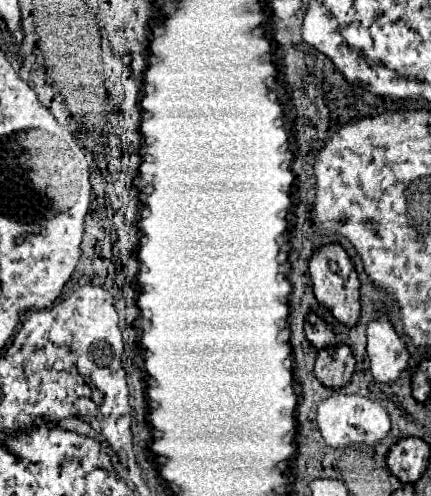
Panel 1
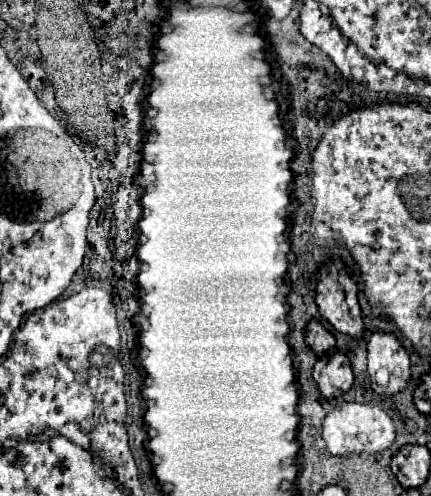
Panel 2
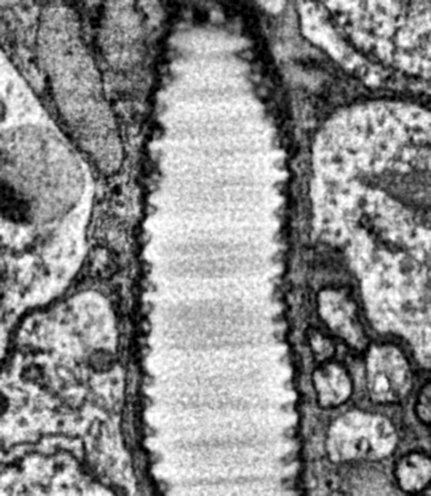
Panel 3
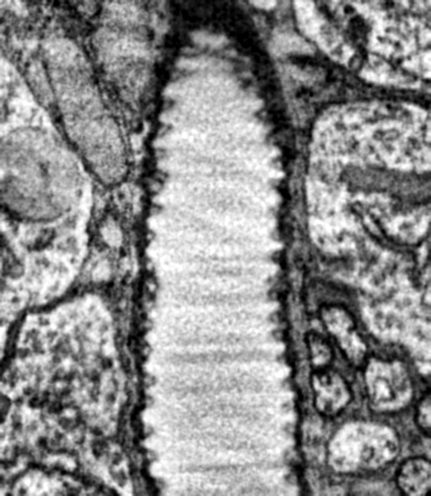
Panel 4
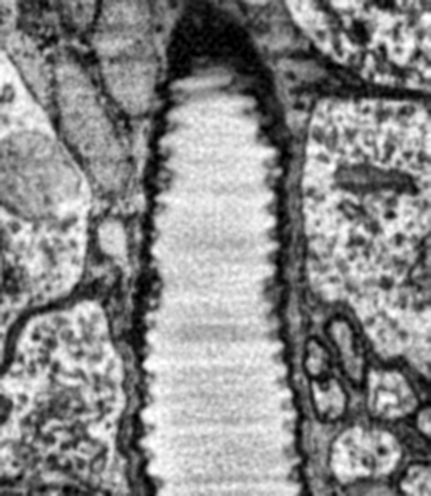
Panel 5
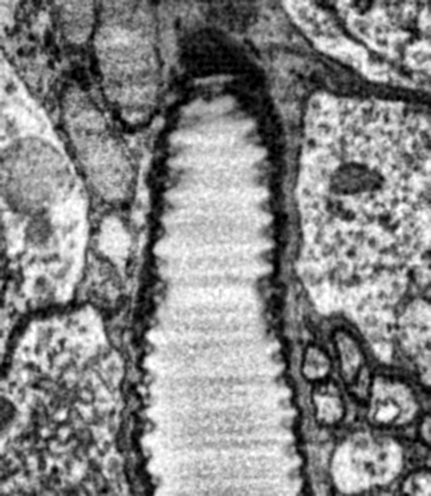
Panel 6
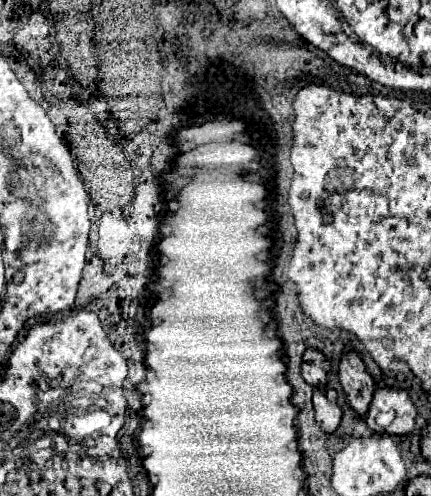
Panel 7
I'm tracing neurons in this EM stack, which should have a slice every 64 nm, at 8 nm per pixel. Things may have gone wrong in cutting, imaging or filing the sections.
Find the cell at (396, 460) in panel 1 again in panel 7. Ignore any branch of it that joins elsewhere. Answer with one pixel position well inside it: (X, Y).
(427, 495)

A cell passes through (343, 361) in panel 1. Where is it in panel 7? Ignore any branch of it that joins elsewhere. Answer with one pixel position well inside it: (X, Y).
(328, 415)

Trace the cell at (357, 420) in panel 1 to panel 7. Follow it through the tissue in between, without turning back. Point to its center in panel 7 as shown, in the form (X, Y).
(368, 468)

